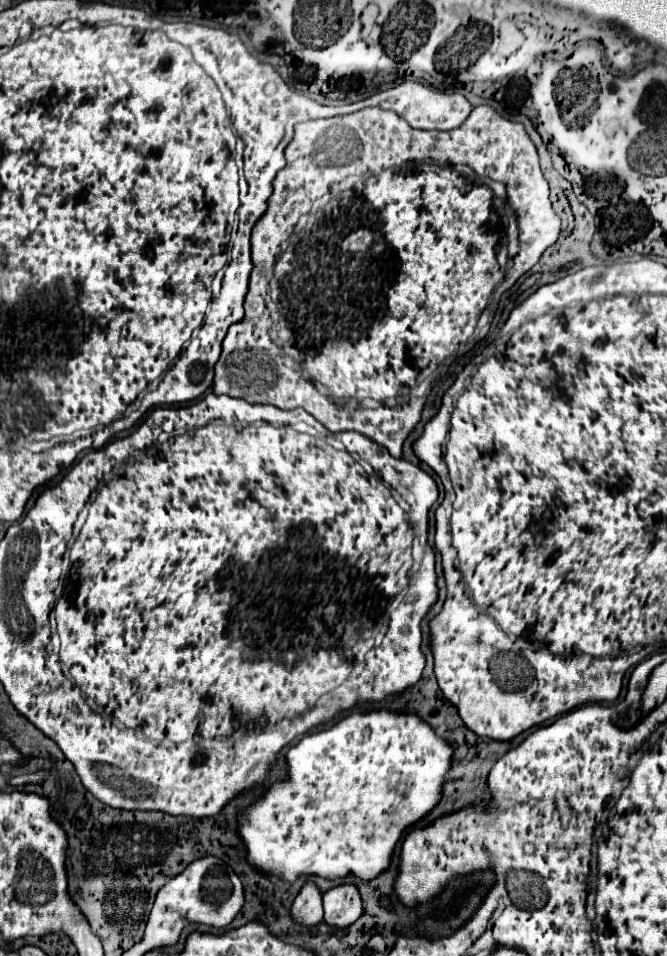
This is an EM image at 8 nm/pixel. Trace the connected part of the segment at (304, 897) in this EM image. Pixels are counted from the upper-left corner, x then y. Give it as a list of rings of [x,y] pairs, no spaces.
[[[305,881],[299,895],[293,901],[291,913],[293,919],[303,925],[315,925],[323,919],[323,903],[321,903],[321,891],[313,881]]]

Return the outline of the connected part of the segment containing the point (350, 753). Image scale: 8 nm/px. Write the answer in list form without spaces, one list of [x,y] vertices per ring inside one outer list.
[[[387,709],[369,711],[369,713],[351,713],[349,717],[345,717],[343,721],[339,721],[331,729],[303,737],[287,753],[289,777],[285,781],[273,783],[269,787],[269,791],[265,793],[265,797],[261,797],[243,815],[239,815],[239,833],[245,841],[249,863],[255,865],[257,869],[269,871],[271,875],[283,877],[285,881],[295,881],[297,875],[301,875],[301,873],[317,873],[327,879],[339,879],[339,877],[347,877],[351,873],[361,879],[373,879],[375,875],[379,875],[387,867],[391,851],[393,851],[399,835],[403,833],[403,829],[407,829],[411,823],[417,823],[421,817],[425,817],[437,805],[437,801],[441,797],[441,785],[443,785],[445,773],[449,769],[449,757],[451,757],[451,747],[447,745],[445,739],[437,737],[427,723],[423,723],[415,715],[401,715],[401,713],[393,713]]]

